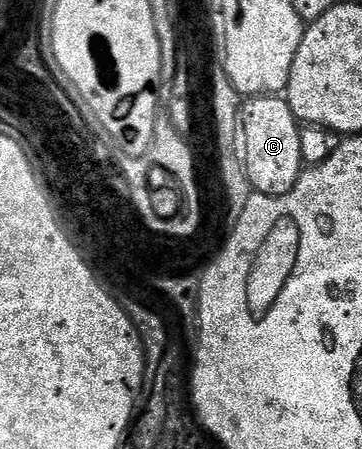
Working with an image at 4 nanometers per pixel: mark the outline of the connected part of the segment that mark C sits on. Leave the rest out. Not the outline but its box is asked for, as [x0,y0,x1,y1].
[239,96,305,197]

